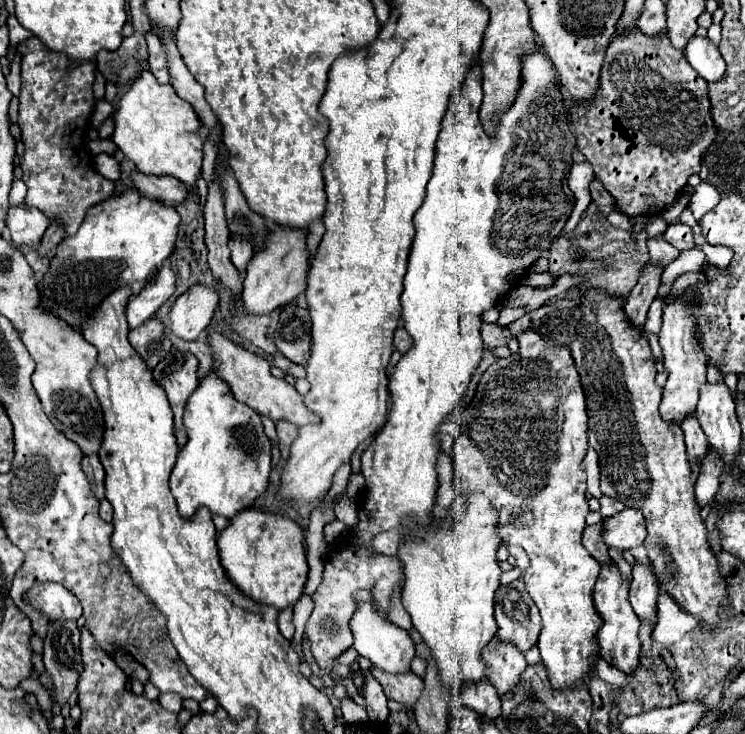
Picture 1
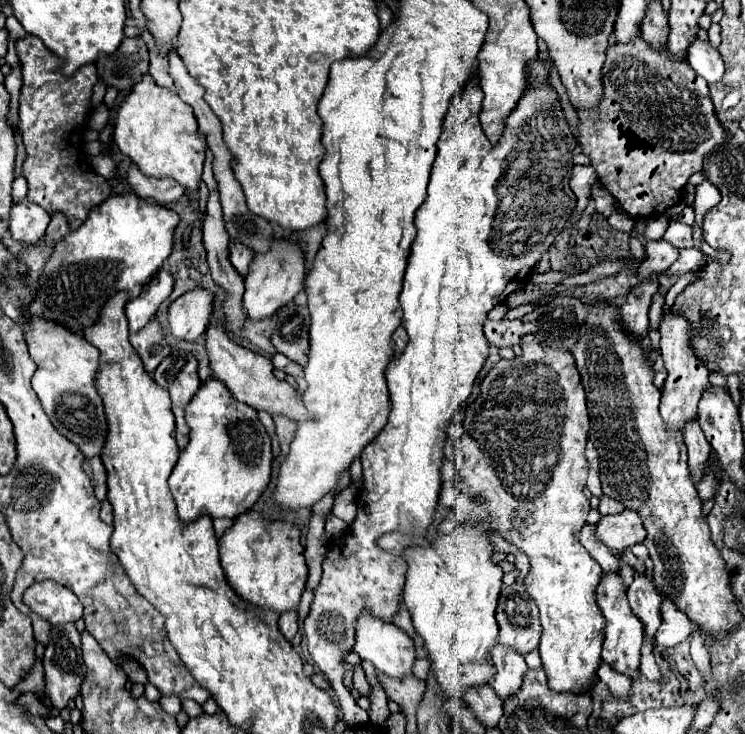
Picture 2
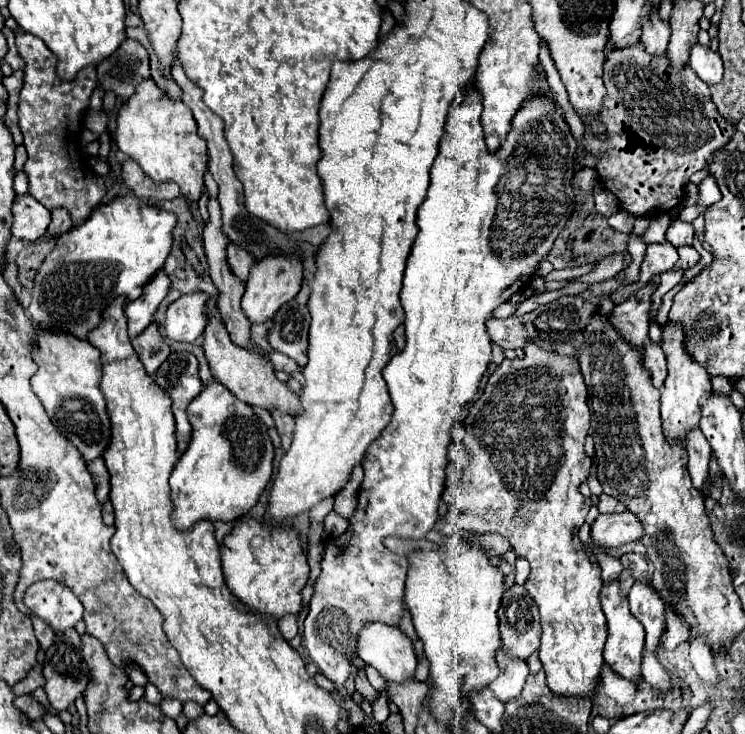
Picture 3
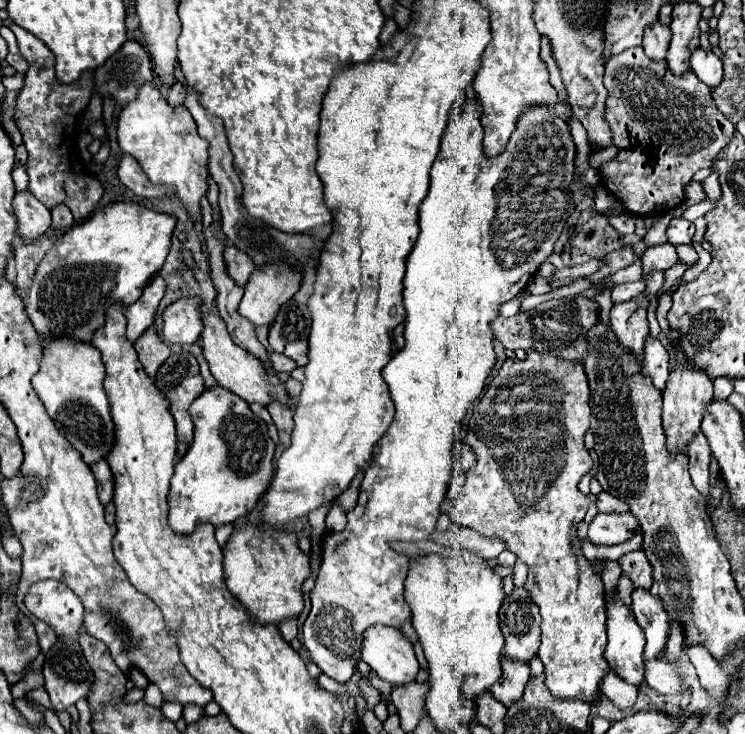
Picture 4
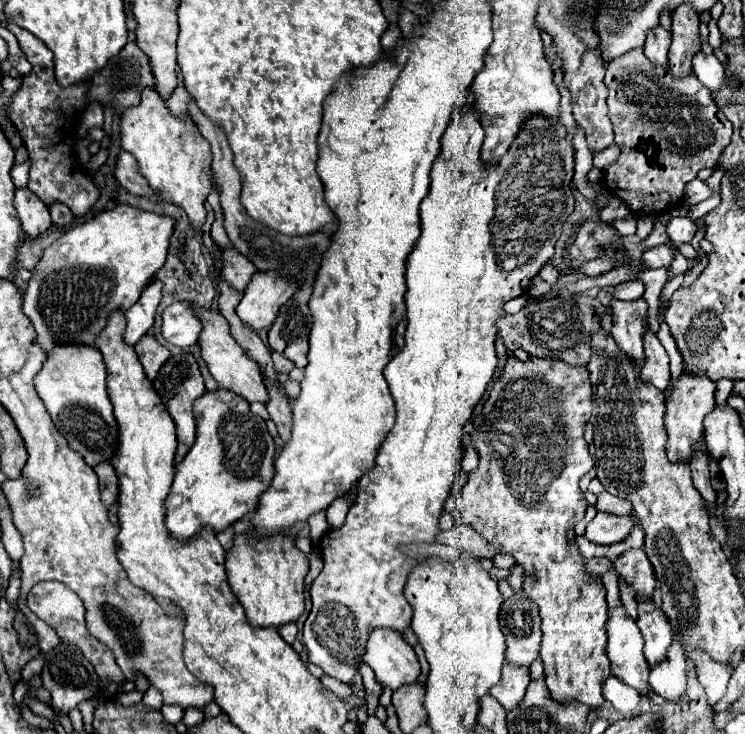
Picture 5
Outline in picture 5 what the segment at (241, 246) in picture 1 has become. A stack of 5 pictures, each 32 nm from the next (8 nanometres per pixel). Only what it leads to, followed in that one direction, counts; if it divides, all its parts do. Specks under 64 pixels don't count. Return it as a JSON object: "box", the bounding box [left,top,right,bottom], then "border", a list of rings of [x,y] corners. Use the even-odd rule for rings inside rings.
{"box":[222,248,256,290],"border":[[[226,248],[222,252],[222,276],[224,280],[228,280],[232,284],[232,288],[236,290],[244,290],[246,284],[250,282],[252,274],[256,272],[256,268],[250,264],[250,260],[246,260],[246,256],[242,256],[238,250],[234,248]]]}

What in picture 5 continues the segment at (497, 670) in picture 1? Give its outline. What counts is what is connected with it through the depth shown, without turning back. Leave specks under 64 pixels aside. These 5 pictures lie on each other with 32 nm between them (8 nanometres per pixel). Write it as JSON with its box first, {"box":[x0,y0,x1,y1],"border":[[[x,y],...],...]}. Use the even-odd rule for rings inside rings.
{"box":[490,662,530,710],"border":[[[506,662],[502,666],[502,678],[500,678],[498,684],[494,684],[494,688],[490,688],[490,694],[506,710],[512,710],[512,708],[516,708],[522,702],[528,684],[530,684],[530,672],[528,672],[528,668],[510,666]]]}

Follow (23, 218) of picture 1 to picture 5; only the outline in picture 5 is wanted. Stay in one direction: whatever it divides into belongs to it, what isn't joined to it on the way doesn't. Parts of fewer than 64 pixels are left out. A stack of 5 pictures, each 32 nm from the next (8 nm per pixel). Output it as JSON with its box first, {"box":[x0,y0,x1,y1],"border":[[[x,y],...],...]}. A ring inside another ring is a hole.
{"box":[14,188,50,238],"border":[[[18,188],[14,198],[14,208],[18,212],[18,220],[22,226],[22,232],[30,238],[40,236],[50,226],[50,212],[42,200],[28,188]]]}

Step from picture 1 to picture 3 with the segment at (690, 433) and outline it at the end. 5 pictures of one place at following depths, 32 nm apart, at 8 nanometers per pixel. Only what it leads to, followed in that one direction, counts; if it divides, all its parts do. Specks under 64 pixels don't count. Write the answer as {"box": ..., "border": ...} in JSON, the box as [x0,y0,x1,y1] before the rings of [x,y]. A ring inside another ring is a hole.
{"box":[686,428,710,488],"border":[[[692,428],[686,434],[686,450],[688,450],[688,472],[692,476],[694,488],[702,488],[708,480],[708,462],[710,462],[710,444],[702,436],[700,428]]]}

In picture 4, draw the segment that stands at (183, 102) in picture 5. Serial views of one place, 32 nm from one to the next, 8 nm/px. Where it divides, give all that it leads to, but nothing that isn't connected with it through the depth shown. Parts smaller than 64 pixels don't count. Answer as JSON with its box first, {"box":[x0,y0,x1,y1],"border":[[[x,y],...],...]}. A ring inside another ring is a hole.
{"box":[162,82,184,106],"border":[[[174,82],[174,84],[168,86],[168,88],[162,86],[162,92],[168,92],[168,102],[170,102],[172,106],[184,102],[184,86],[180,86],[178,82]]]}

